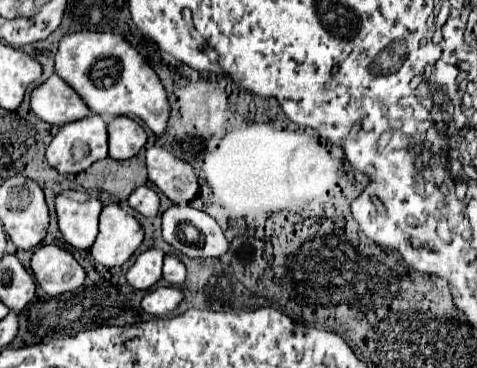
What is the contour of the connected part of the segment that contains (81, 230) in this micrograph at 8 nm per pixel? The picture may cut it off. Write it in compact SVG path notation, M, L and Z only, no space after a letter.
M63 190L55 196L55 212L63 238L79 250L89 250L97 236L101 202L85 192Z

